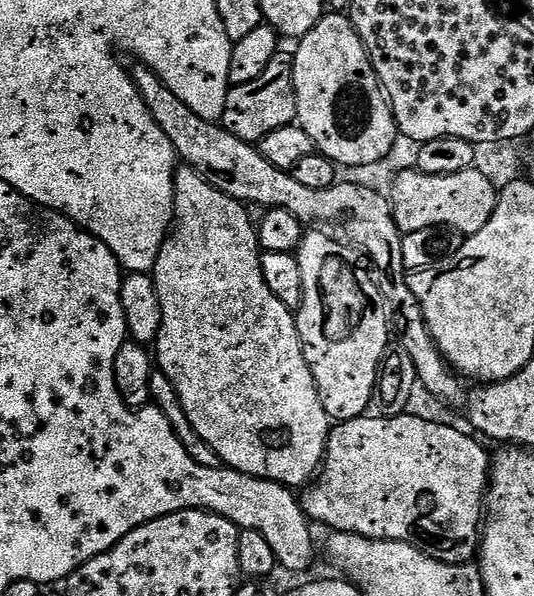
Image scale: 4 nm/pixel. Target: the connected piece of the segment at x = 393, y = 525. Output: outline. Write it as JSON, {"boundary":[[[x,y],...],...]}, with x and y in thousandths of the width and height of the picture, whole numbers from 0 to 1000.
{"boundary":[[[687,695],[670,698],[663,705],[642,705],[624,713],[620,728],[610,738],[610,762],[607,777],[594,794],[592,804],[564,827],[562,844],[566,854],[577,861],[582,874],[610,872],[618,889],[657,893],[669,899],[691,899],[717,906],[773,908],[803,924],[809,936],[841,940],[845,943],[873,943],[882,938],[880,926],[893,928],[899,919],[899,866],[895,857],[904,857],[910,842],[910,820],[914,817],[914,758],[912,747],[893,737],[878,738],[858,718],[843,711],[818,711],[813,705],[796,705],[790,698],[717,698],[713,695]]]}

